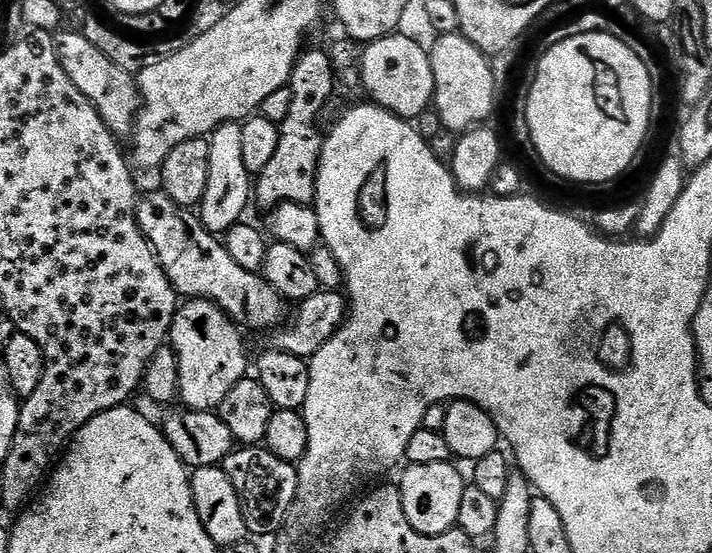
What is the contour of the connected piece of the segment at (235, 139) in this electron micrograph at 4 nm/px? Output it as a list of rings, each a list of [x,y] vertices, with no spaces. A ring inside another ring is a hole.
[[[239,123],[225,124],[211,133],[208,140],[208,186],[198,205],[198,215],[205,228],[213,234],[226,234],[245,219],[244,211],[254,200],[254,176],[246,170],[242,154],[242,127]]]

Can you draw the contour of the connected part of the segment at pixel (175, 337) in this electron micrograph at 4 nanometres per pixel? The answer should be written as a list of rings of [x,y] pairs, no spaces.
[[[188,300],[177,311],[170,333],[178,361],[178,396],[183,407],[194,412],[219,409],[220,403],[250,372],[245,333],[218,305],[209,300]]]

